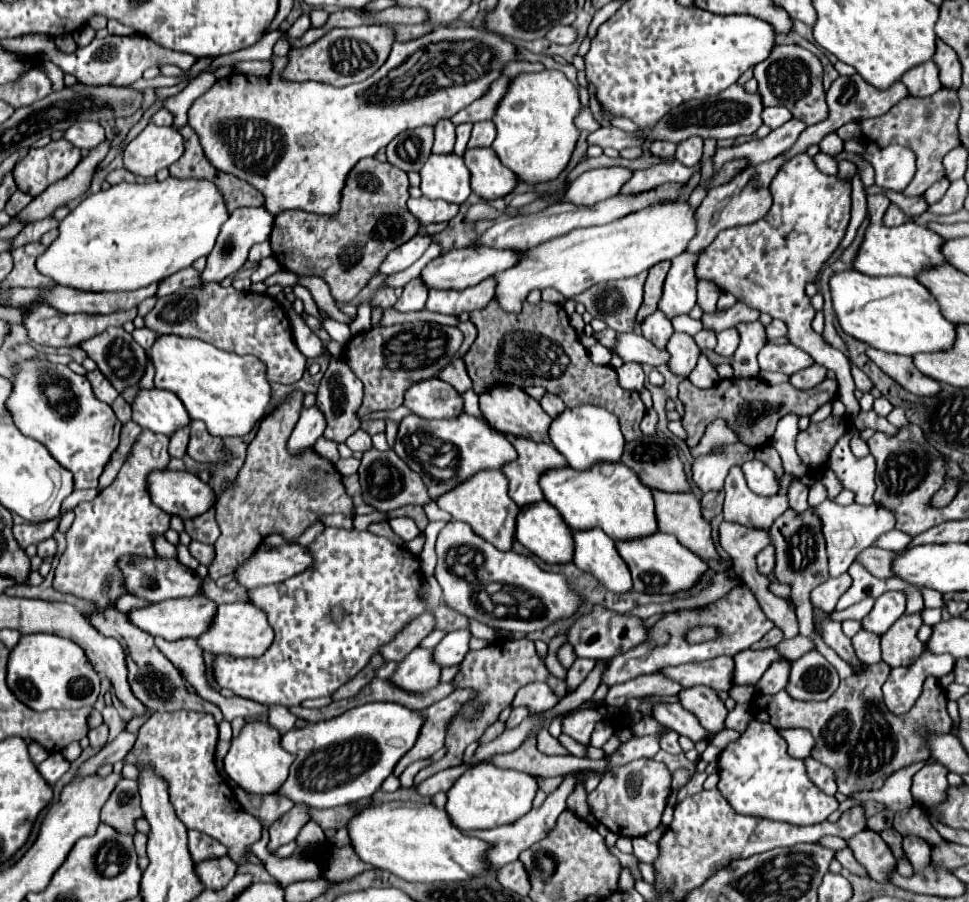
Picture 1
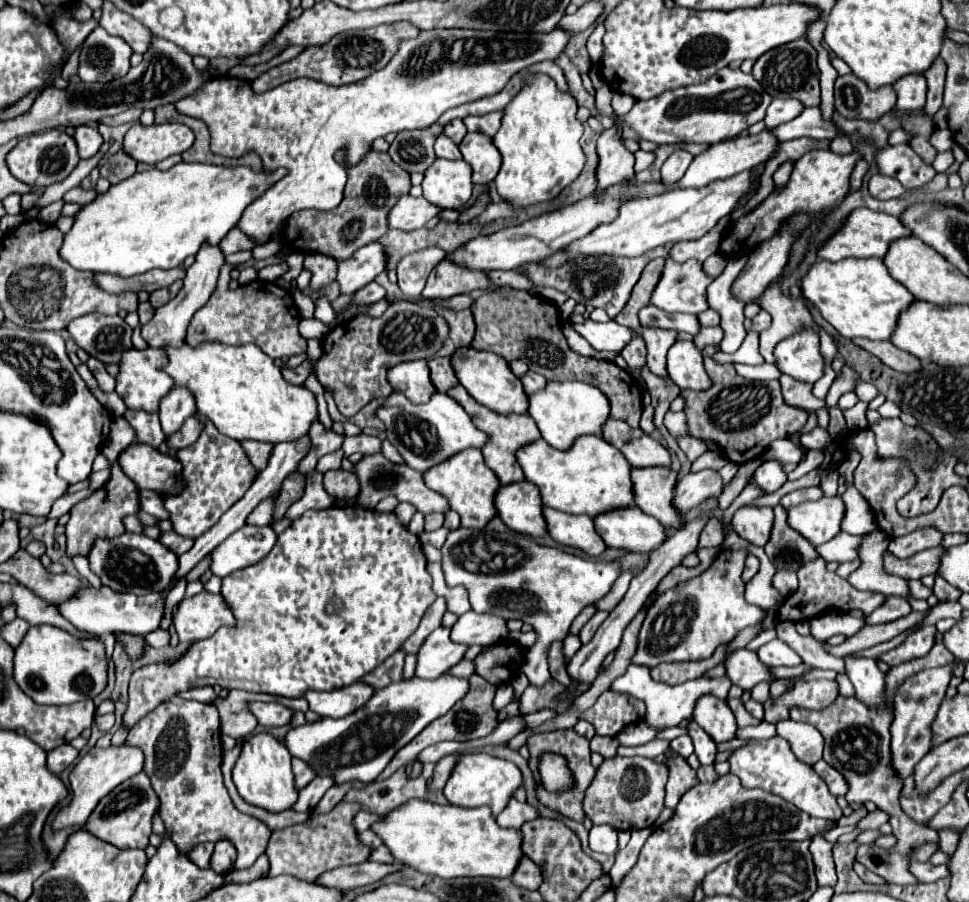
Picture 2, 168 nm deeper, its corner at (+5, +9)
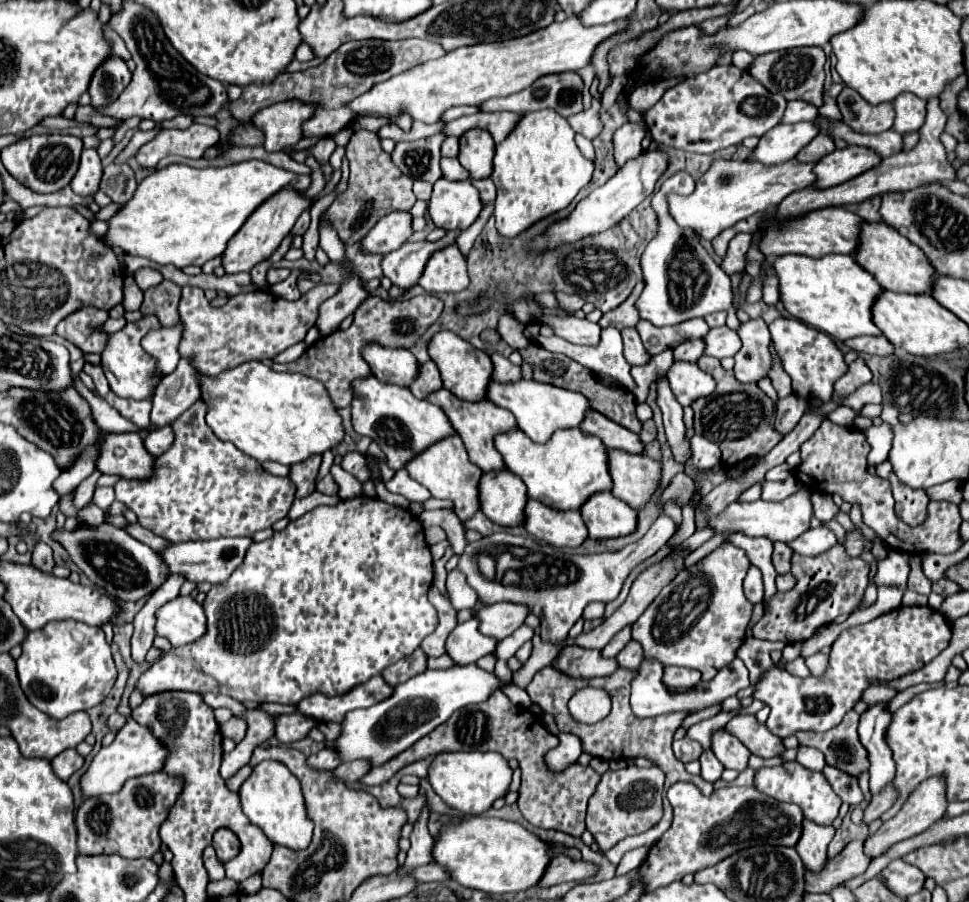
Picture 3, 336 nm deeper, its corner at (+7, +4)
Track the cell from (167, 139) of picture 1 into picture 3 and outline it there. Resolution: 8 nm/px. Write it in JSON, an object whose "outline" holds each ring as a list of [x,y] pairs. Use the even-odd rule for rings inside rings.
{"outline":[[[194,123],[188,129],[164,129],[152,141],[142,145],[134,155],[142,167],[154,169],[160,159],[168,155],[180,155],[200,159],[206,147],[218,143],[218,131],[208,125]]]}

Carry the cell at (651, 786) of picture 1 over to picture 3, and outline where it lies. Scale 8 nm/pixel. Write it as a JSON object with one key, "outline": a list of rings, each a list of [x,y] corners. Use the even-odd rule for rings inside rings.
{"outline":[[[624,767],[624,769],[608,769],[594,795],[588,799],[588,815],[586,829],[596,837],[600,851],[608,851],[614,843],[628,835],[638,835],[652,825],[656,825],[662,817],[662,793],[664,793],[664,775],[658,767],[642,769],[642,767]],[[630,785],[632,785],[632,803],[630,803]]]}

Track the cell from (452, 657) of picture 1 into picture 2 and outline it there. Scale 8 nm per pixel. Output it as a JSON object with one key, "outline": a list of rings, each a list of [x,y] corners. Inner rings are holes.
{"outline":[[[474,610],[462,614],[452,628],[452,640],[474,646],[490,646],[508,640],[508,626],[506,620],[494,614],[476,614]]]}

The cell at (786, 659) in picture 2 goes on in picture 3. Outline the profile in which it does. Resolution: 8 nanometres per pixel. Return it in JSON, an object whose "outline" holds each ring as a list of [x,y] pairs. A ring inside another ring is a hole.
{"outline":[[[798,657],[798,659],[790,661],[790,663],[784,663],[784,669],[786,669],[788,673],[796,675],[796,677],[808,677],[808,675],[810,675],[810,671],[808,671],[808,667],[804,665],[804,659],[802,659],[802,657]]]}

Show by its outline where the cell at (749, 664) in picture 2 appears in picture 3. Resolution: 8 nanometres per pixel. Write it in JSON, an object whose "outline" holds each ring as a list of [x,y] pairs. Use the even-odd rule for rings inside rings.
{"outline":[[[898,607],[870,623],[846,629],[832,645],[830,667],[822,677],[798,679],[778,667],[764,671],[754,685],[754,699],[768,703],[772,709],[765,725],[778,737],[788,737],[800,729],[828,731],[860,699],[868,679],[896,679],[924,667],[948,647],[950,635],[950,625],[938,611],[930,607]]]}

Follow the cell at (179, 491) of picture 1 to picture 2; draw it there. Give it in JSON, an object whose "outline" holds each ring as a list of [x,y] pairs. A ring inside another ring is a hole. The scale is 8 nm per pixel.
{"outline":[[[132,444],[120,452],[118,464],[122,472],[140,488],[148,488],[160,494],[176,494],[180,490],[182,466],[172,456],[148,444]]]}

